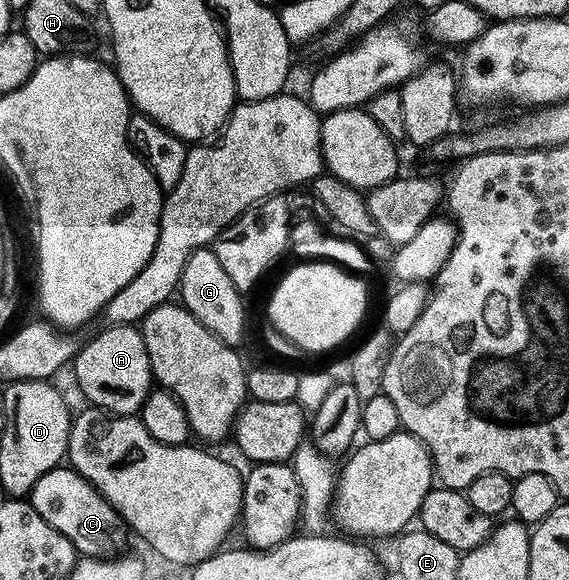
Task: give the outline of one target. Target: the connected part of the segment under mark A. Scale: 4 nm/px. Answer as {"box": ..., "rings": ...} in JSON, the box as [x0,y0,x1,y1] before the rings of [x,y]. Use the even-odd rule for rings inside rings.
{"box":[72,324,152,416],"rings":[[[120,324],[103,326],[99,335],[91,337],[79,346],[72,360],[74,379],[86,394],[87,404],[101,409],[111,416],[137,416],[152,390],[152,376],[148,365],[148,349],[144,349],[144,337],[137,326]]]}

